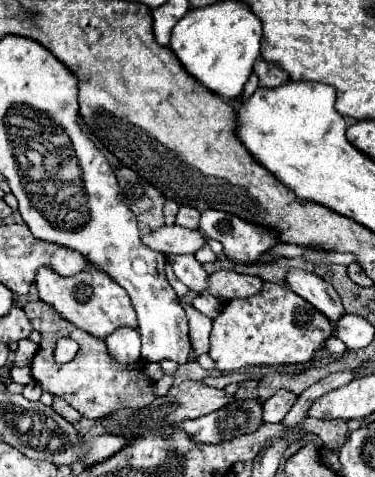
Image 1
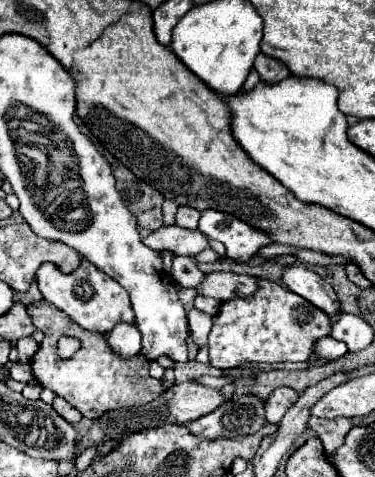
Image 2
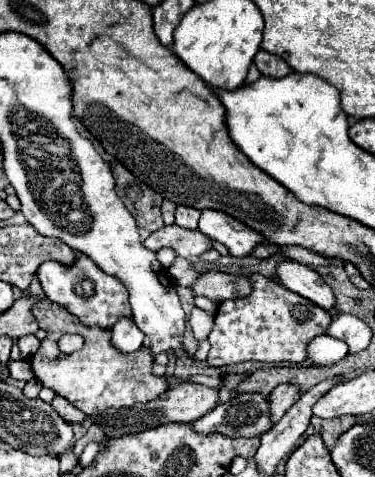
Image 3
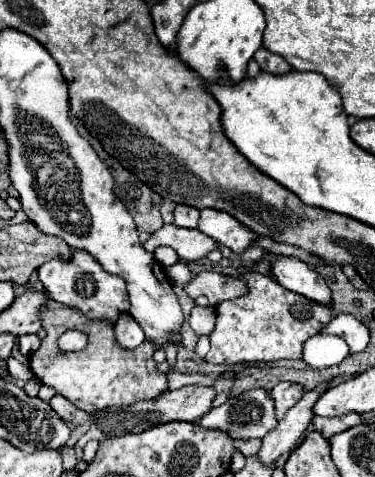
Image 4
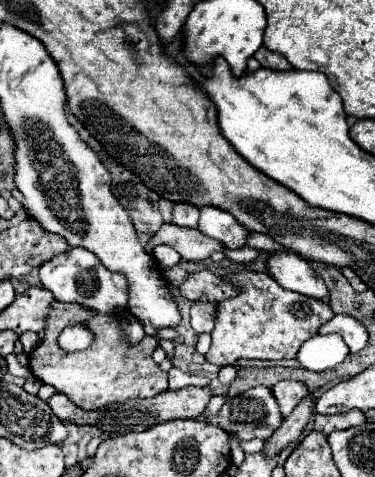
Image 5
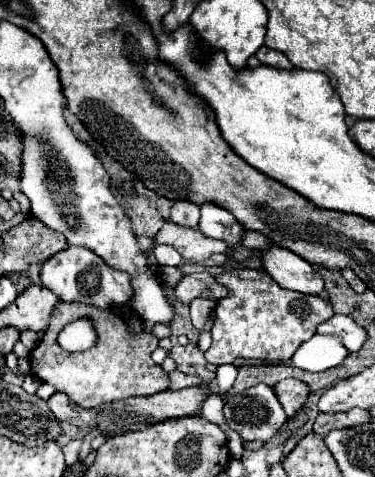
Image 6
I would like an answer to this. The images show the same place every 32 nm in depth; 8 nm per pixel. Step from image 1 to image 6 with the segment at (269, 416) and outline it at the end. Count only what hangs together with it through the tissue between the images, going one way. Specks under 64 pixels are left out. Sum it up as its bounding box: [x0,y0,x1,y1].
[274,378,310,416]

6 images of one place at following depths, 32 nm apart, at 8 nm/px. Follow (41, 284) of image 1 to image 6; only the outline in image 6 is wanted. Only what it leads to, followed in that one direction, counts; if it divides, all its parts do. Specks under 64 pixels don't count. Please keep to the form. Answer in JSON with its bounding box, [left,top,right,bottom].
[40,246,134,308]

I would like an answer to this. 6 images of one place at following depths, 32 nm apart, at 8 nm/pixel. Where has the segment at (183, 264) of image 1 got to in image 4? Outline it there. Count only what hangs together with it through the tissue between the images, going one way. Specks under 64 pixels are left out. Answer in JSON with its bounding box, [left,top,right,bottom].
[166,260,192,286]

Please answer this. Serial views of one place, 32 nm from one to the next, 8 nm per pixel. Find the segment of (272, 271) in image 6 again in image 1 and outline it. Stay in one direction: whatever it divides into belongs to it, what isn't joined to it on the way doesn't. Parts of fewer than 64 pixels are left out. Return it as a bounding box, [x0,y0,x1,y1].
[286,270,344,322]

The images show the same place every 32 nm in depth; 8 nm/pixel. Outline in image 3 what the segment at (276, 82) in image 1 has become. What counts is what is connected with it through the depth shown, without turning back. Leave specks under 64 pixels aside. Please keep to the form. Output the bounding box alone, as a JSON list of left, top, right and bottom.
[254,50,292,78]

